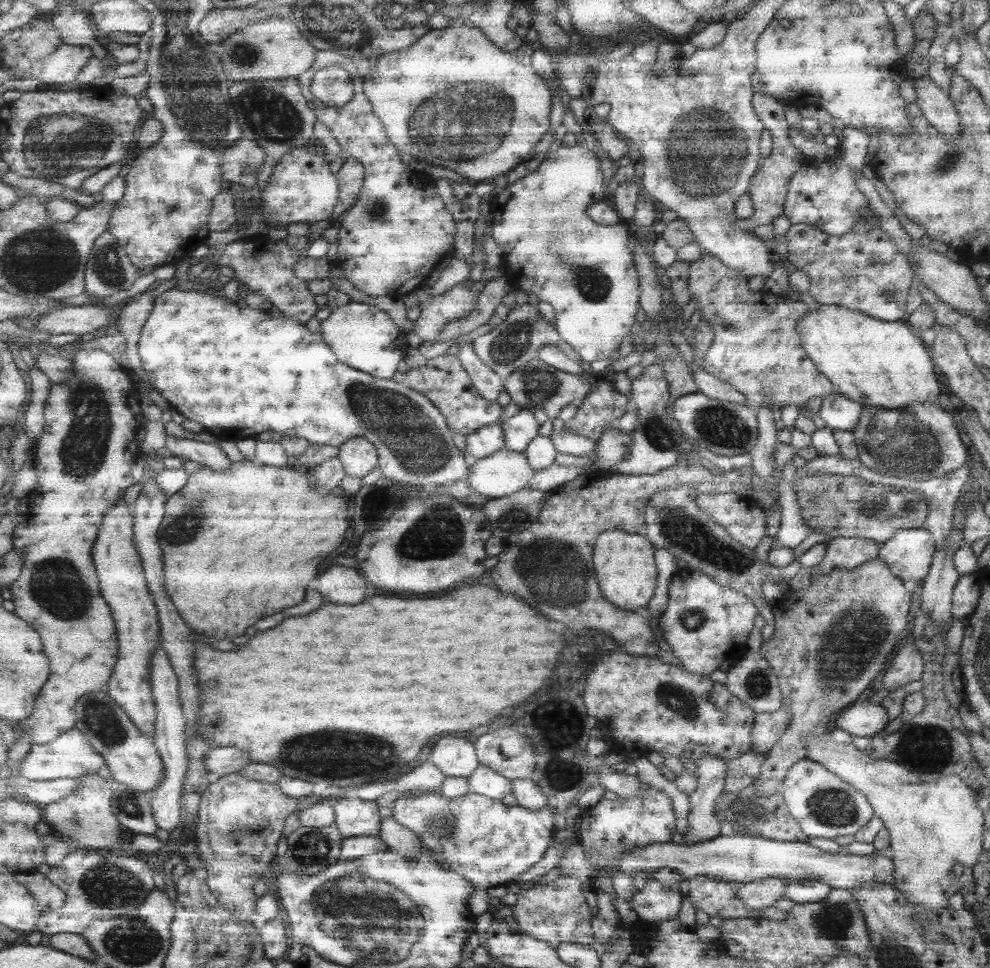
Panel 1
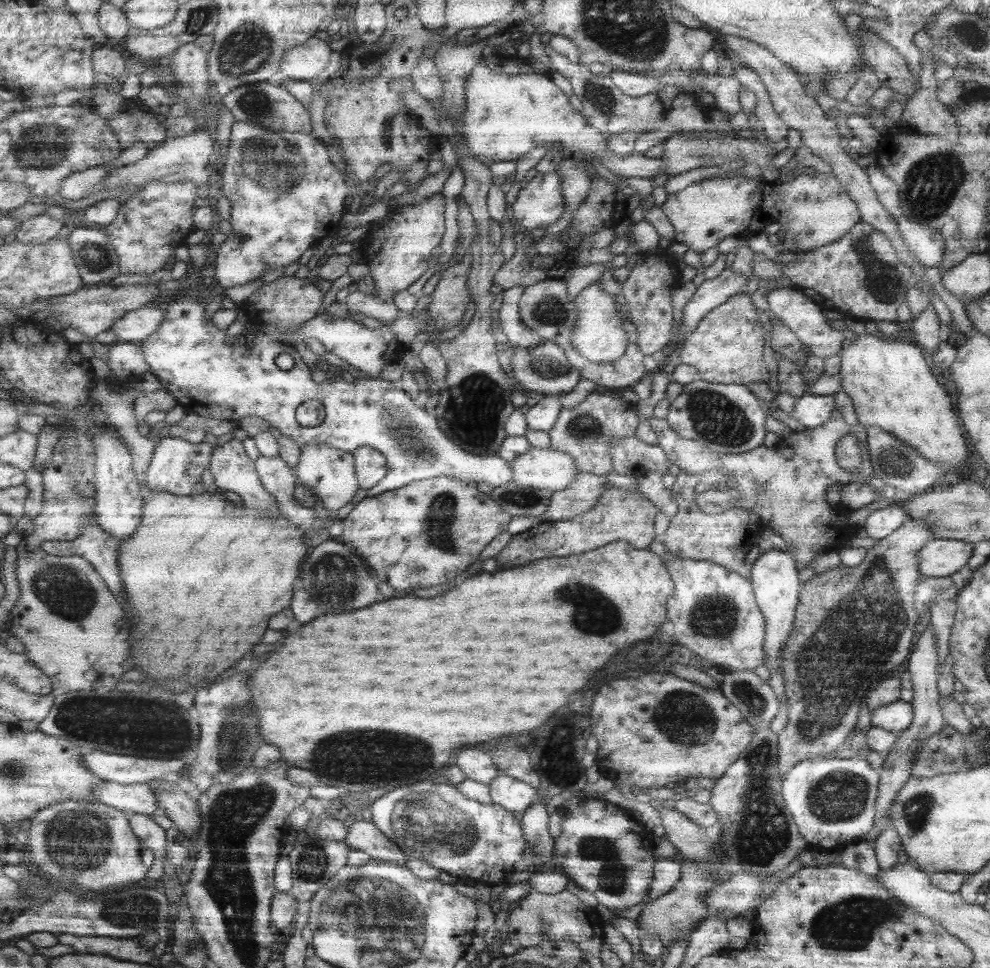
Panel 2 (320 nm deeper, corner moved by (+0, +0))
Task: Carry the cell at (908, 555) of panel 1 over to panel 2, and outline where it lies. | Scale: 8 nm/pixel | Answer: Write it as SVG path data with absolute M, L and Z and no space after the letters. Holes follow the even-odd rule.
M929 539L919 550L916 561L918 562L917 572L921 577L942 578L963 568L972 553L972 546L962 540Z

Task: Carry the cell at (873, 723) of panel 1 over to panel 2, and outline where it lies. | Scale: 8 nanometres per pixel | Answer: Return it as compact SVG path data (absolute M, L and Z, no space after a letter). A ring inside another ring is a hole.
M895 701L873 709L873 711L869 711L869 714L871 727L900 733L911 723L912 707L910 703Z

